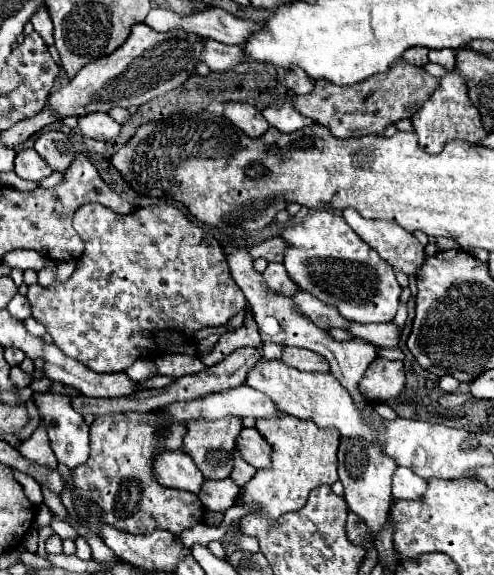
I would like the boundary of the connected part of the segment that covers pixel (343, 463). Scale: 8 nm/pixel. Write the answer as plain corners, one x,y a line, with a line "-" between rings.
341,438
339,444
339,480
345,488
345,502
351,512
355,512
359,518
365,520
367,526
371,526
373,534
363,544
367,550
373,544
373,536
381,526
385,524
389,506
391,506
391,476
395,472
397,464
391,456
383,454
383,450
365,440
365,438

